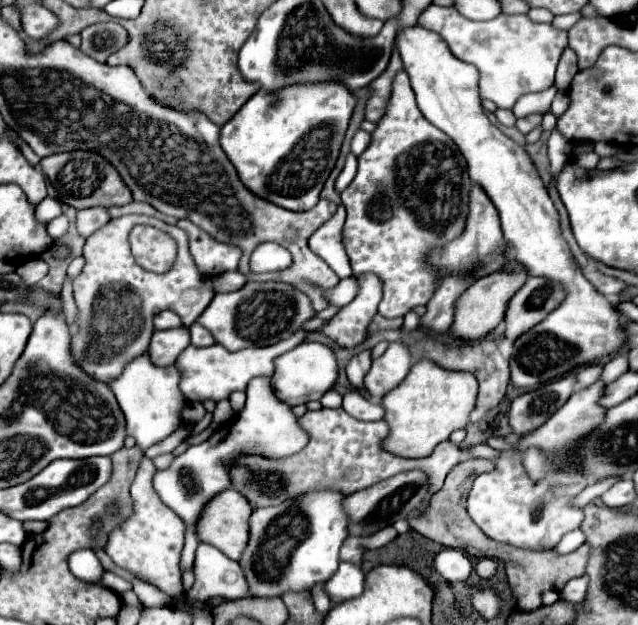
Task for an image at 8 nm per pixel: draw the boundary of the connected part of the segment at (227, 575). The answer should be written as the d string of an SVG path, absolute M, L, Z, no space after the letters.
M200 544L196 550L194 560L194 574L196 582L186 594L188 600L208 600L212 596L224 598L248 598L250 588L242 574L240 564L232 562L230 558L222 556L210 544Z

